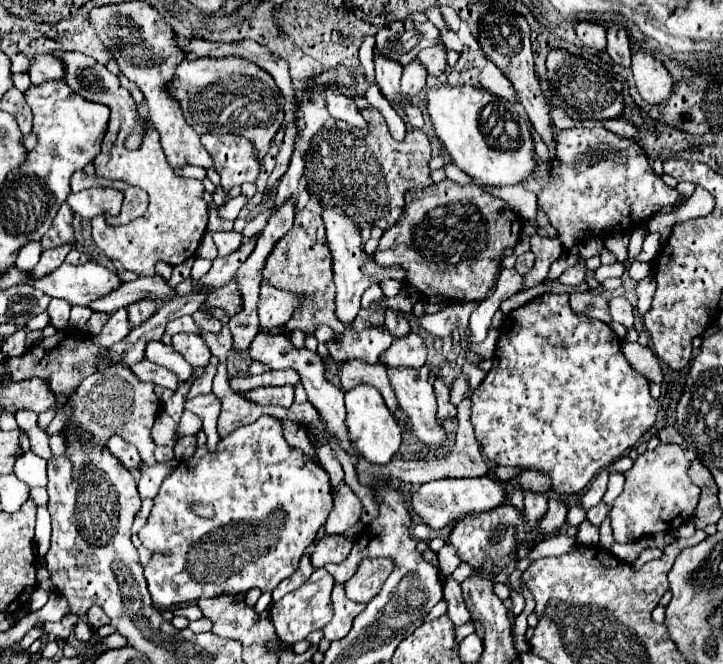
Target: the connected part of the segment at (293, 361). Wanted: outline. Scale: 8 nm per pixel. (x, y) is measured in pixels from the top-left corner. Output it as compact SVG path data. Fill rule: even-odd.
M259 331L255 335L255 361L267 365L269 369L293 369L299 373L301 377L301 383L307 391L307 397L309 401L315 405L315 409L319 411L323 423L327 425L329 433L333 433L339 441L341 441L341 447L345 447L353 457L359 455L357 451L353 451L351 447L351 441L347 437L347 427L345 427L345 405L343 405L343 391L339 387L335 387L333 383L327 381L325 377L325 367L323 367L323 359L319 357L319 353L315 351L309 351L309 349L297 349L293 347L291 339L287 333L283 331Z

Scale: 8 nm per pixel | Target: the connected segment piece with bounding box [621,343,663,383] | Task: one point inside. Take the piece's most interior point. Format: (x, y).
(641, 357)

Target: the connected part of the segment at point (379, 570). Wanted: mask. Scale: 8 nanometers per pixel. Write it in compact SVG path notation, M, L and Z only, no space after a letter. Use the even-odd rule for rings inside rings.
M363 559L355 575L345 583L347 597L359 603L369 603L389 577L393 565L389 559Z

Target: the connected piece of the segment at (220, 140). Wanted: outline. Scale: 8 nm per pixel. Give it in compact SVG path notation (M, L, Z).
M203 135L203 147L213 155L221 185L225 191L235 185L255 183L261 171L259 159L255 159L255 147L241 135Z

